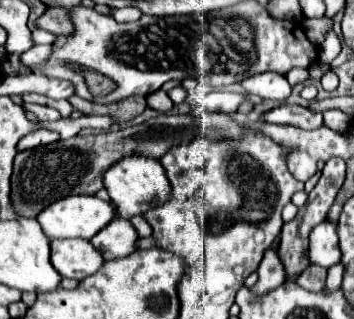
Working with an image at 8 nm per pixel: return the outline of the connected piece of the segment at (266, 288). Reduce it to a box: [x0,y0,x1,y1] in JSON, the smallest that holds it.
[250,248,286,296]

